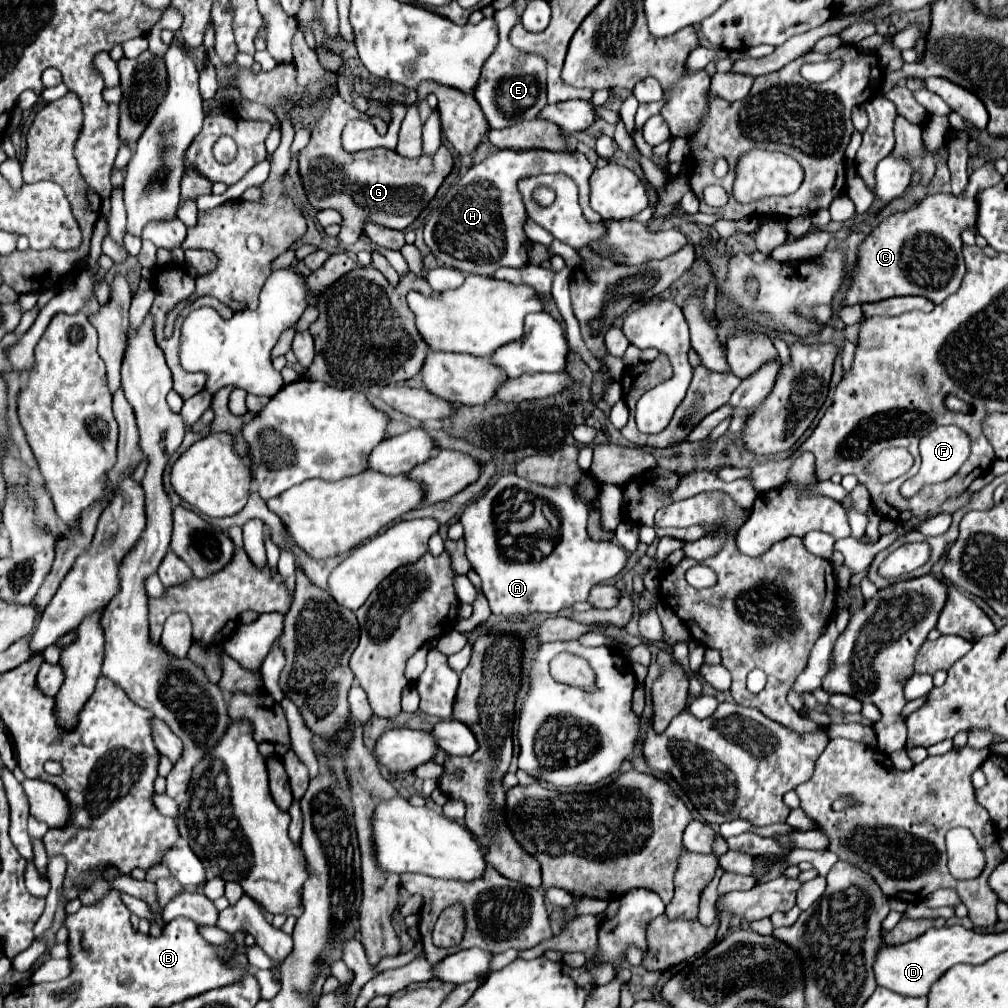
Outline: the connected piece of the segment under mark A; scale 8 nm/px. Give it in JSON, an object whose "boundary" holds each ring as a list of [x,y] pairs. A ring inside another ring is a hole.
{"boundary":[[[515,472],[497,480],[483,496],[465,506],[461,524],[465,528],[467,560],[481,576],[483,592],[489,600],[491,612],[501,616],[531,614],[531,612],[559,612],[577,602],[585,602],[595,584],[615,578],[627,564],[627,552],[613,542],[593,542],[587,536],[587,506],[567,486],[545,488],[519,478]]]}

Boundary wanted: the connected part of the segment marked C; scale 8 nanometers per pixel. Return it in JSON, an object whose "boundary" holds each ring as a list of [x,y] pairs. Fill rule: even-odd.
{"boundary":[[[987,162],[971,174],[963,194],[929,194],[907,212],[883,220],[857,250],[857,268],[845,304],[865,304],[895,296],[925,296],[933,304],[941,304],[959,288],[965,276],[961,234],[977,226],[977,196],[1001,182],[1001,178],[993,162]]]}

